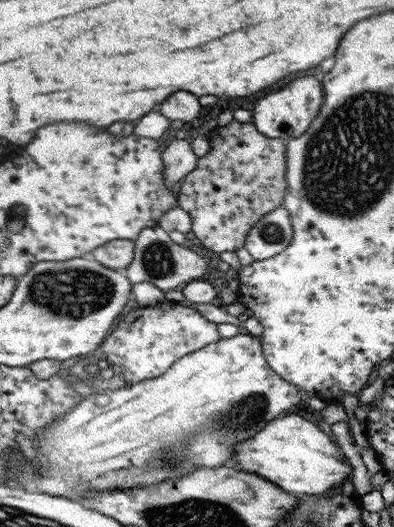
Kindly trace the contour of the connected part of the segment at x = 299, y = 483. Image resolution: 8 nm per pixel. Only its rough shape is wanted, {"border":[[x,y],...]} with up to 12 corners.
{"border":[[298,414],[236,443],[240,470],[315,496],[351,483],[351,463]]}

